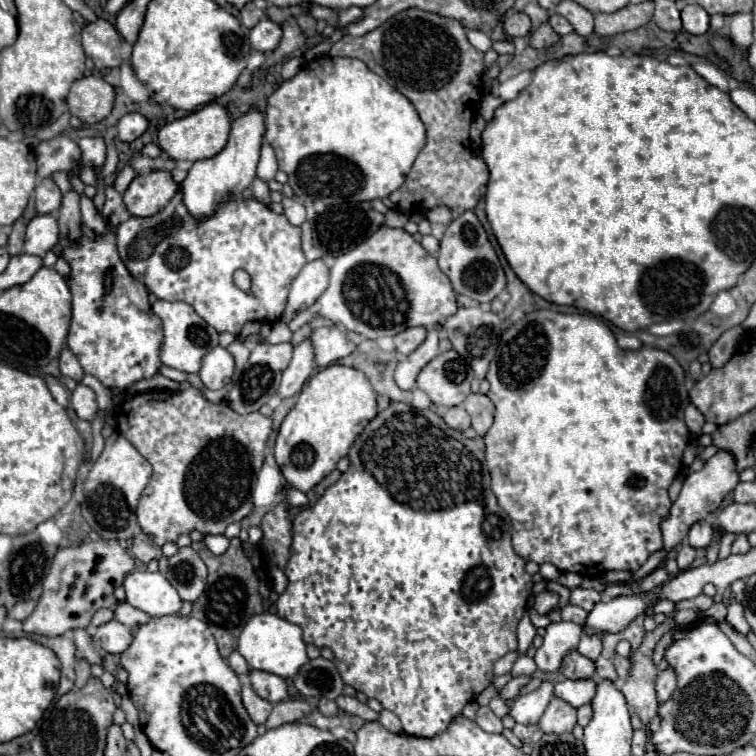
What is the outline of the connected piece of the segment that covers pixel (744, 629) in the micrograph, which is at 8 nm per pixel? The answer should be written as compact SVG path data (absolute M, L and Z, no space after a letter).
M734 600L734 602L728 606L728 616L726 616L726 620L728 620L738 632L742 632L742 634L748 634L748 632L750 632L748 622L744 620L744 608L742 608L742 604L740 604L738 600Z

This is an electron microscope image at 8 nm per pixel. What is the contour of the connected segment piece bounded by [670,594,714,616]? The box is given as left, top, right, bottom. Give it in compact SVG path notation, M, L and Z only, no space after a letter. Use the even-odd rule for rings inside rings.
M700 594L694 599L690 600L684 600L676 603L676 606L670 616L676 612L676 610L680 609L685 609L685 608L690 608L690 609L695 609L698 612L703 612L707 609L709 609L712 605L714 604L714 600L711 597L708 597L704 594Z

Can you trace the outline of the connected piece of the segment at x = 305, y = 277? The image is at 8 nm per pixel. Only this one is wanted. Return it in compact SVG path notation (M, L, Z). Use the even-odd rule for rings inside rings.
M322 258L308 262L300 274L294 278L288 294L288 304L282 314L282 322L292 320L298 312L310 308L328 288L328 272L330 268Z

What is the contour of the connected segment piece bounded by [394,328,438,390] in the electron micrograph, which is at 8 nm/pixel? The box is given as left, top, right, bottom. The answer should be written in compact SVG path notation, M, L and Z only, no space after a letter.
M432 328L432 330L428 330L426 340L412 354L404 356L398 362L398 368L394 372L396 384L402 390L414 390L418 372L436 356L438 356L438 328Z

